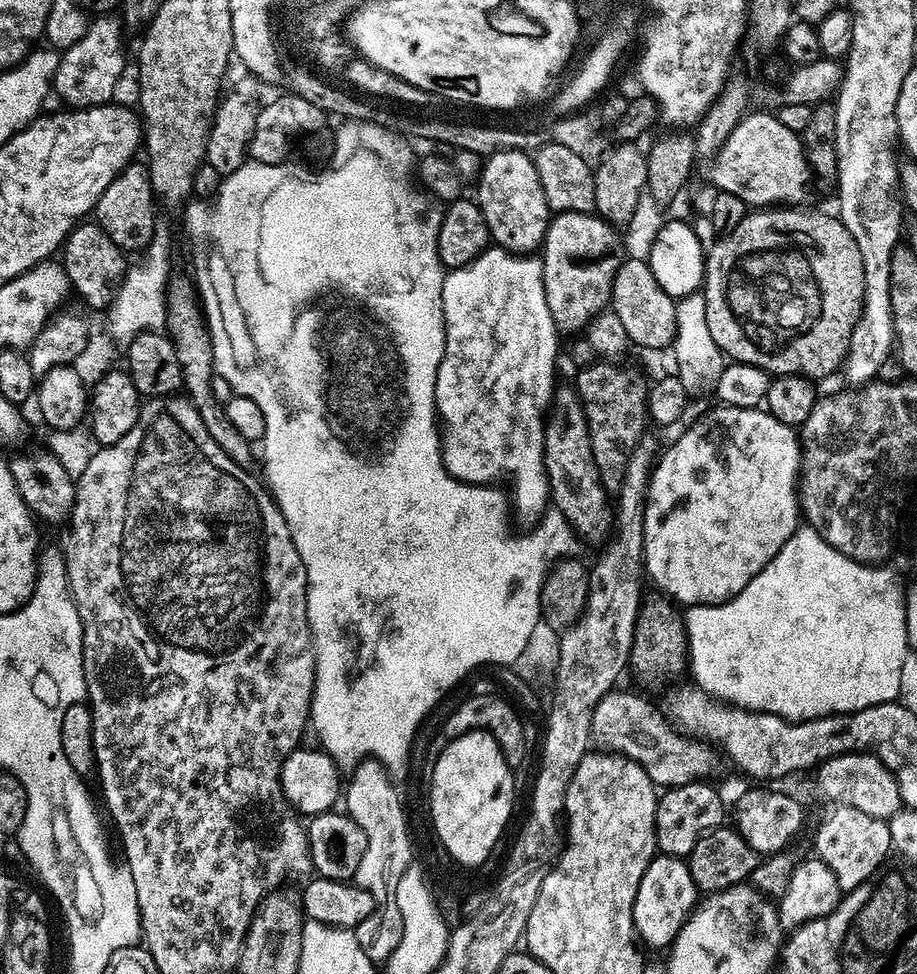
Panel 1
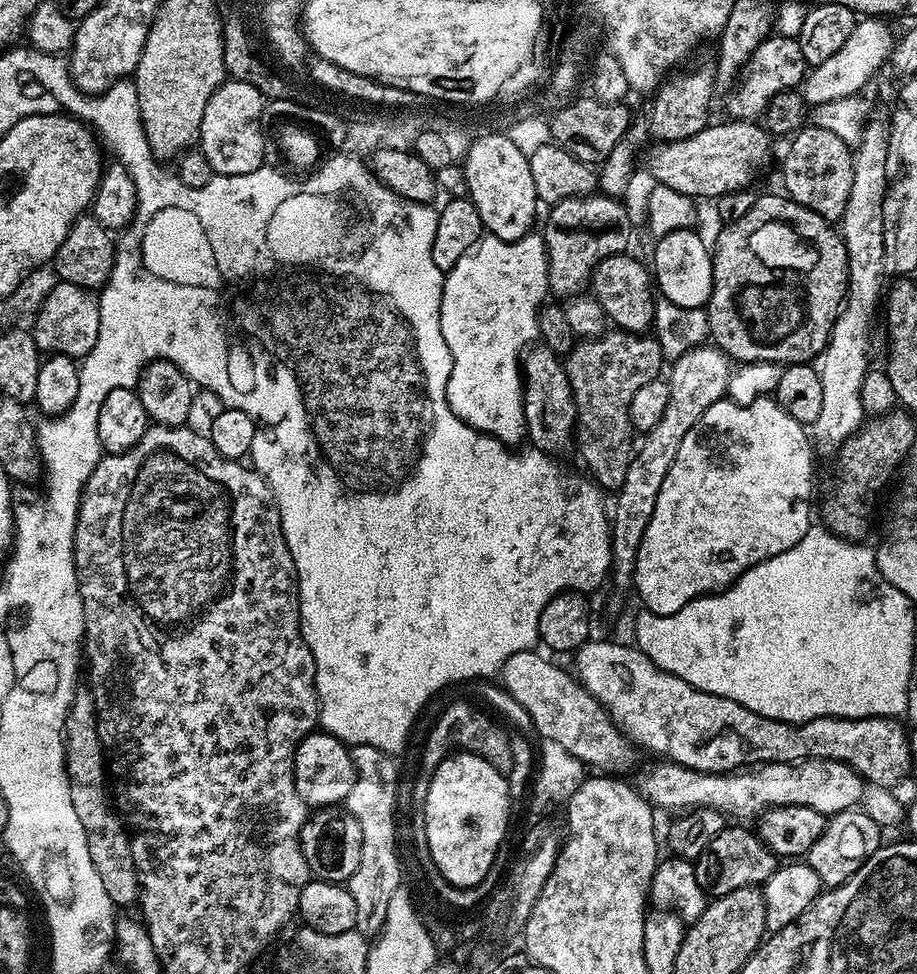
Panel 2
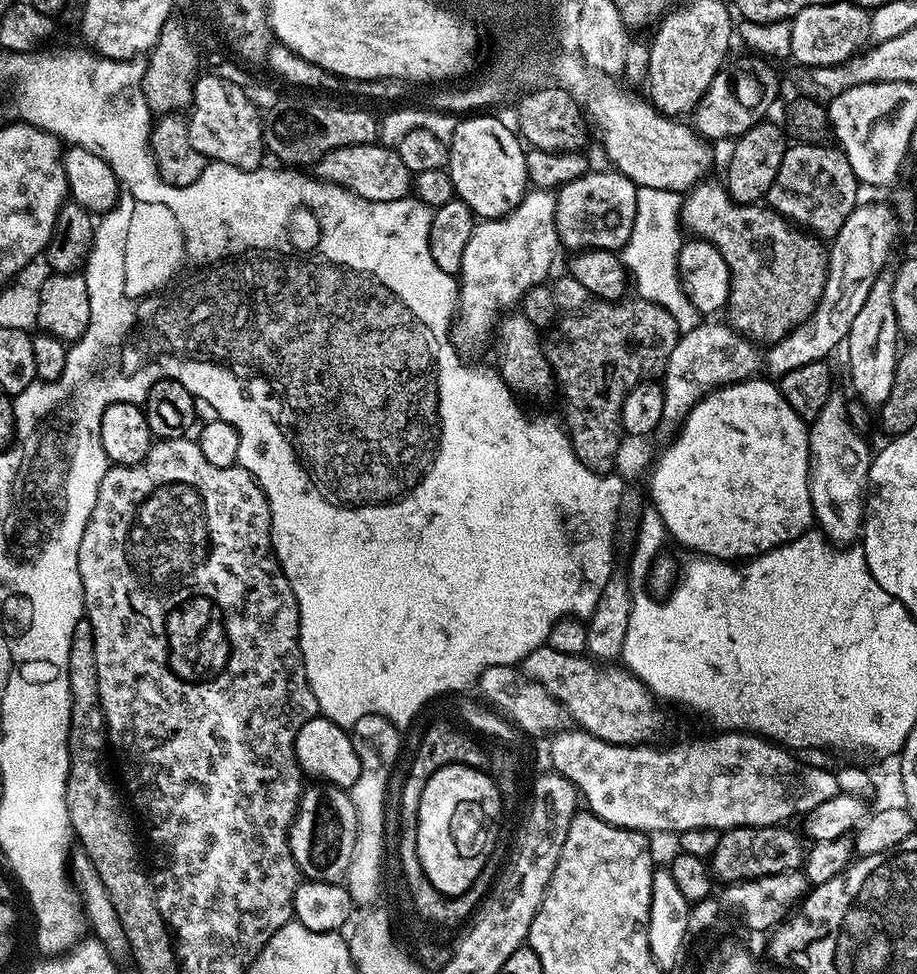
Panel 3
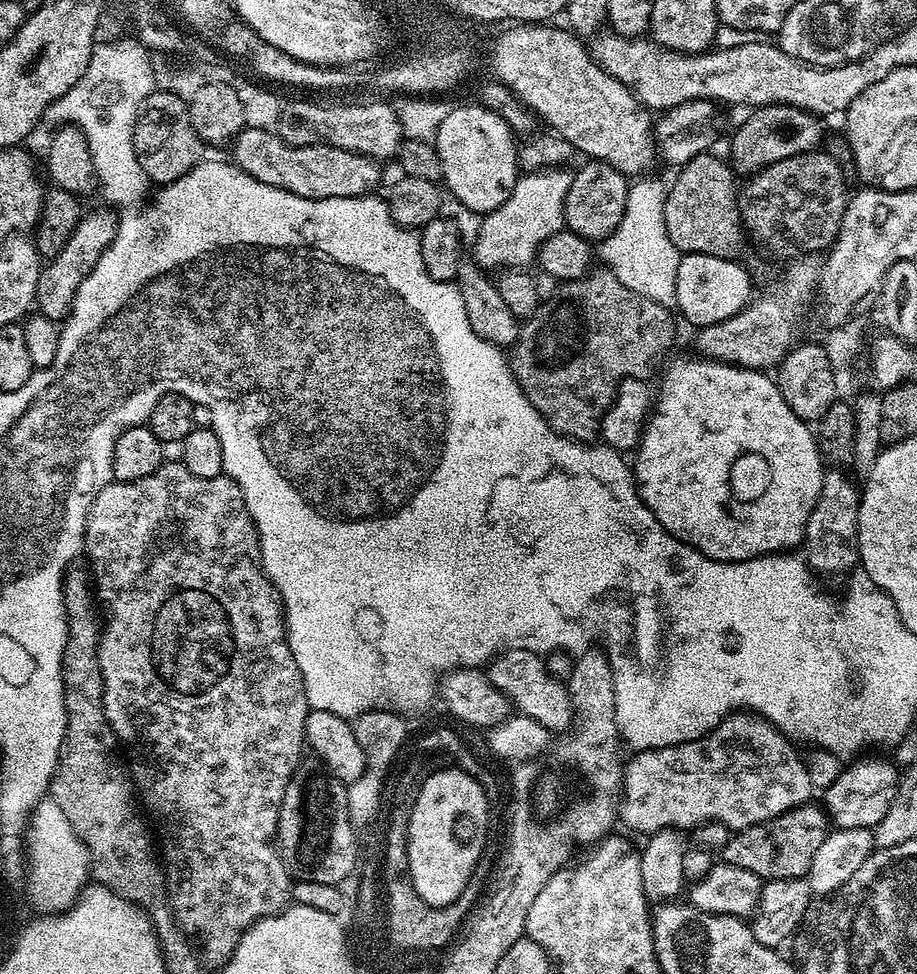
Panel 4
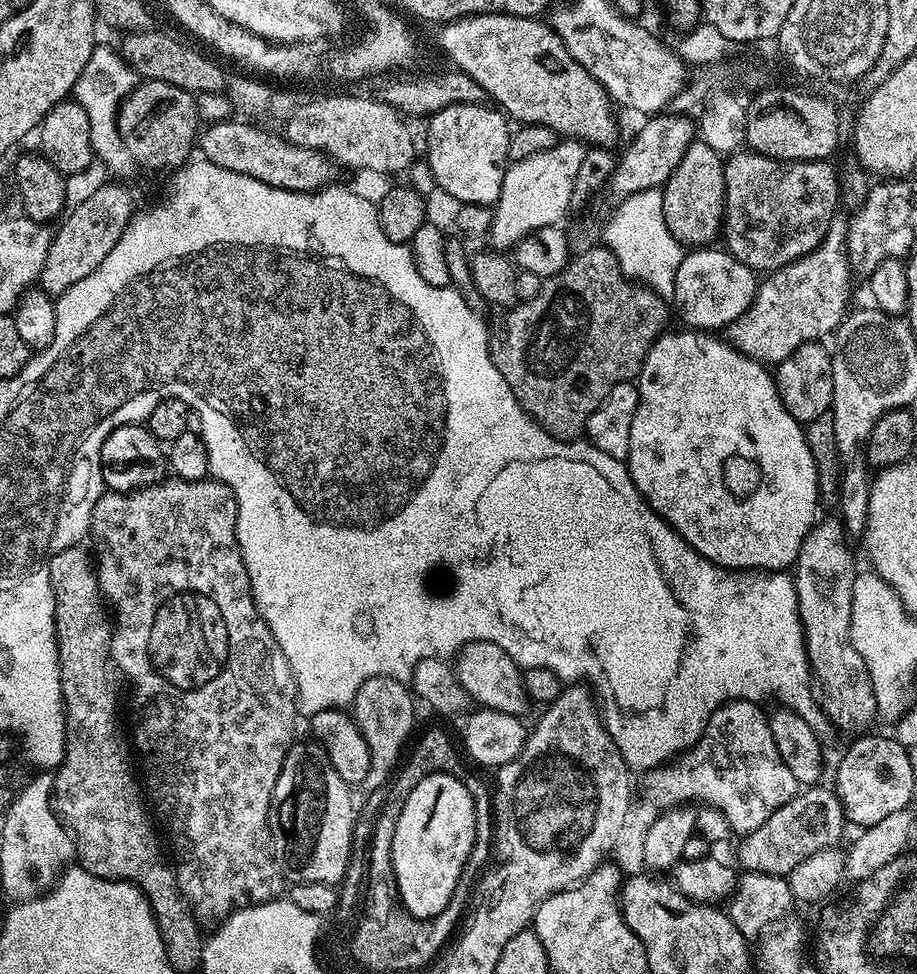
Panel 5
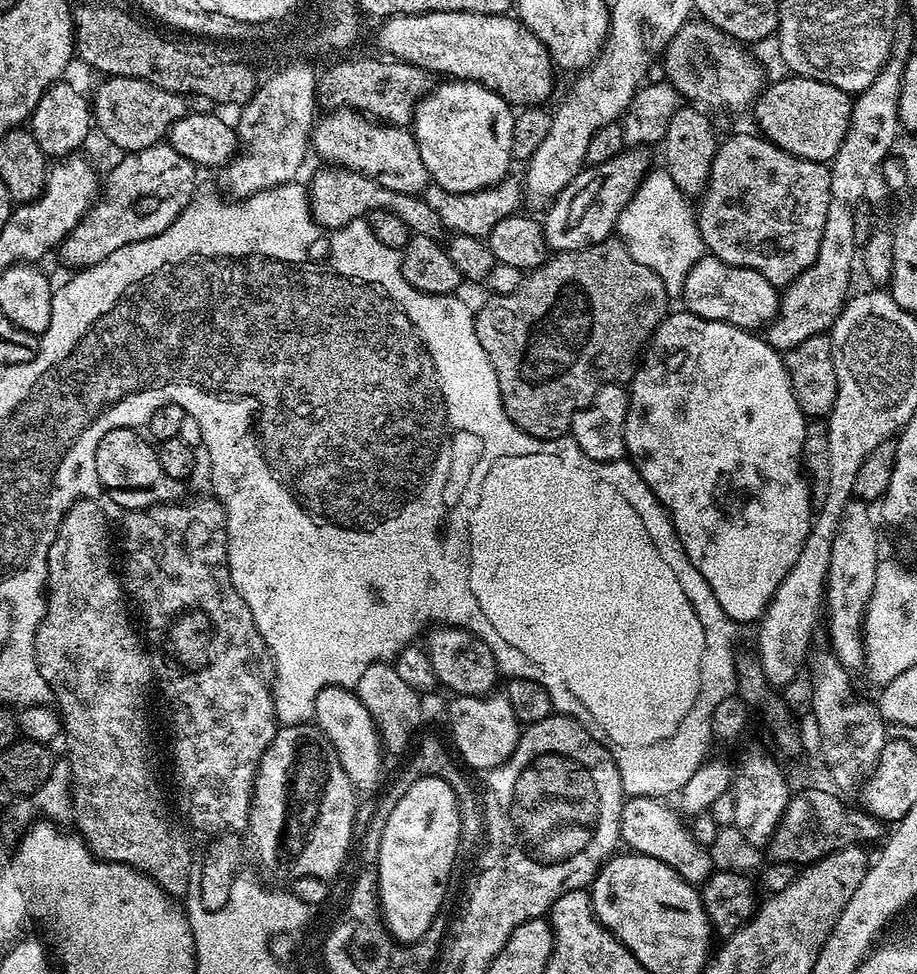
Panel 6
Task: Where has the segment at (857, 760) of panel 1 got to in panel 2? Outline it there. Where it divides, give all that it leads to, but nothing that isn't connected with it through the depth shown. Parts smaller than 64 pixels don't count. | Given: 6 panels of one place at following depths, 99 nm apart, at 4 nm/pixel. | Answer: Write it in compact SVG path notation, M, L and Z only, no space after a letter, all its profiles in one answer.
M801 760L799 764L757 764L734 772L699 772L681 764L656 762L637 780L635 787L649 804L657 809L669 808L672 814L679 814L694 808L713 808L723 812L725 817L753 816L759 817L768 808L778 806L810 806L818 810L826 818L833 817L837 812L855 809L863 801L866 781L850 766L833 760Z

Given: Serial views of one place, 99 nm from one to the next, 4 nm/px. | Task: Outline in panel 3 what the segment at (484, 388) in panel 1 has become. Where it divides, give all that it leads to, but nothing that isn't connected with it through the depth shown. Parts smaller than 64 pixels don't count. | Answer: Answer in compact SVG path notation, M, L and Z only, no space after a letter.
M529 190L509 216L477 223L462 253L458 315L450 333L453 344L464 349L486 343L497 327L498 317L515 309L528 288L545 283L553 275L552 263L556 251L562 248L555 228L555 206L556 197L551 191Z

